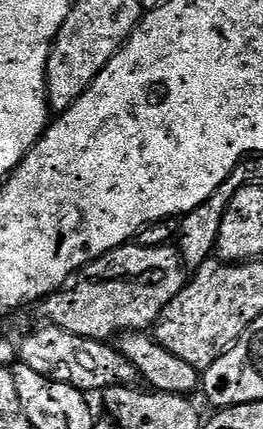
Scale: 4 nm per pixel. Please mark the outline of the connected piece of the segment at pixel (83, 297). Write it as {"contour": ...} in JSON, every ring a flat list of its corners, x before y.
{"contour":[[127,244,108,251,95,262,89,262,87,266,82,267,65,288,49,294,40,306,43,316,46,317,43,319,51,326,62,327,69,334,99,340,110,340,119,334,142,332,153,327,162,309,186,287,188,281,188,271,181,253,172,247,170,244,164,246]]}

